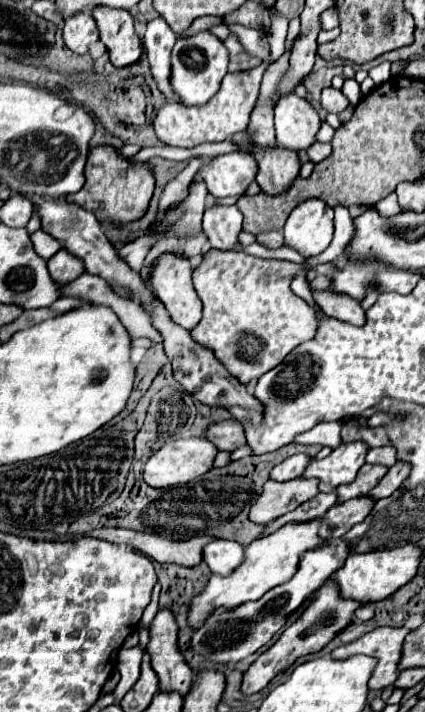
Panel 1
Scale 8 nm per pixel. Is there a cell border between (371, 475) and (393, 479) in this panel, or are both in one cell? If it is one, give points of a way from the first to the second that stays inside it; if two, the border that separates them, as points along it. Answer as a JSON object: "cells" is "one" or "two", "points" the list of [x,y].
{"cells":"two","points":[[368,495],[381,482],[381,479],[385,477],[385,475],[389,472],[389,468]]}

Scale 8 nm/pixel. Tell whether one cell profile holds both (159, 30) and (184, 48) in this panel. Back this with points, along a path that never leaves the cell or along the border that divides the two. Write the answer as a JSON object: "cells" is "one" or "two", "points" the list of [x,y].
{"cells":"two","points":[[179,37],[172,50],[170,84],[173,86],[178,98],[182,100],[182,103]]}

